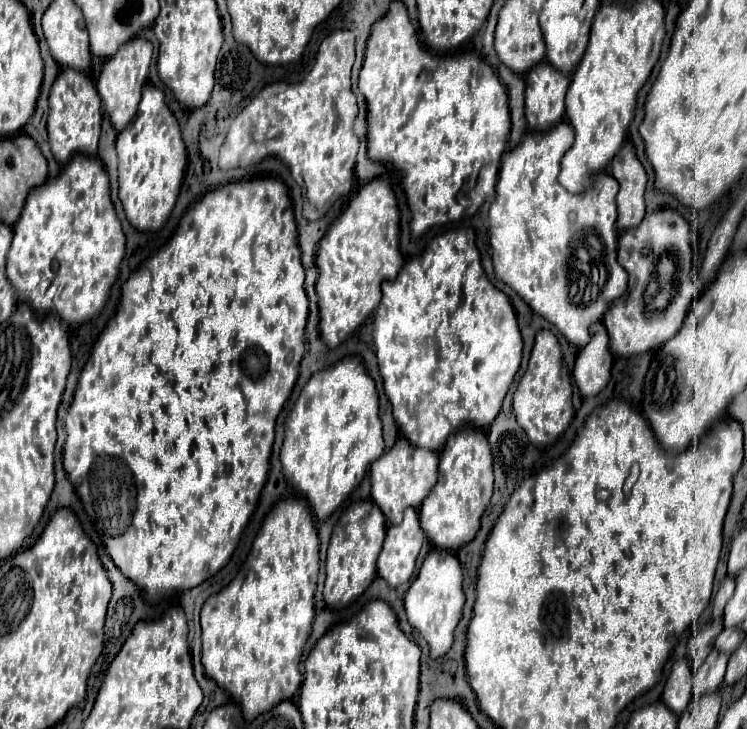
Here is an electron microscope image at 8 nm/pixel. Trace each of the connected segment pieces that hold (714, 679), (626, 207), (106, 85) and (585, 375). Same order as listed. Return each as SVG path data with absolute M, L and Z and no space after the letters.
M718 652L718 654L710 654L706 658L706 662L702 664L702 668L694 674L692 680L692 688L694 688L694 698L700 698L704 694L710 692L718 692L722 680L724 680L724 672L726 672L726 664L728 664L728 654Z
M626 142L622 150L614 156L610 164L610 172L620 184L620 192L616 196L616 206L618 206L616 230L622 232L628 228L636 228L646 214L644 188L648 176L644 166L636 158L636 150L632 142Z
M132 38L132 42L120 46L118 54L102 66L96 88L102 98L102 108L118 132L124 130L124 126L128 126L128 122L132 122L132 118L136 116L140 92L148 80L150 60L152 60L152 44L144 38Z
M602 322L590 326L590 342L580 350L574 378L582 396L596 396L606 388L612 372L612 354L608 350L608 332Z

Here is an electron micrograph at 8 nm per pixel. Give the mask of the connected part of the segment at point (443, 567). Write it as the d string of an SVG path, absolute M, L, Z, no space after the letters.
M434 548L420 568L418 578L412 582L404 596L404 606L410 624L428 640L430 656L438 658L444 656L454 644L454 628L462 618L462 608L466 602L464 586L462 586L462 566L458 558L448 552Z

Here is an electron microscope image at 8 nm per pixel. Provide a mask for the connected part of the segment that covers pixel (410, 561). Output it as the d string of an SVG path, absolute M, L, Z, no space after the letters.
M408 508L402 524L390 526L386 532L386 540L378 556L378 576L382 576L390 586L406 582L414 572L422 542L424 532L420 528L418 512Z

